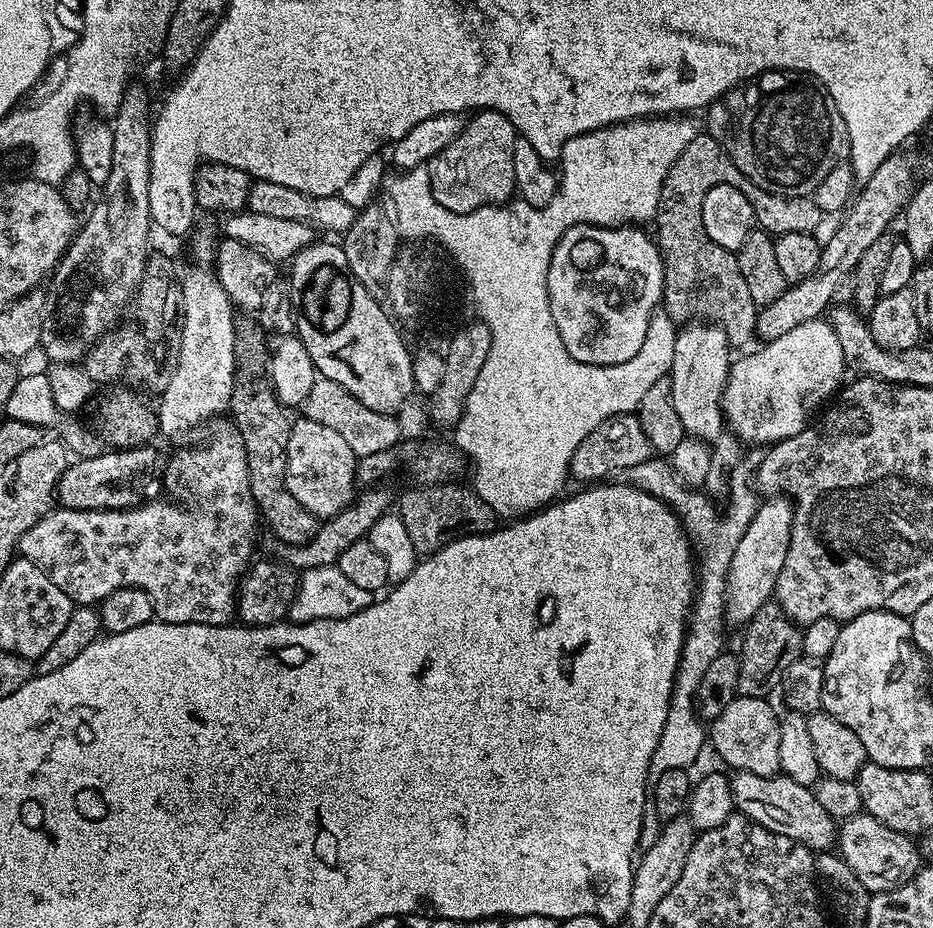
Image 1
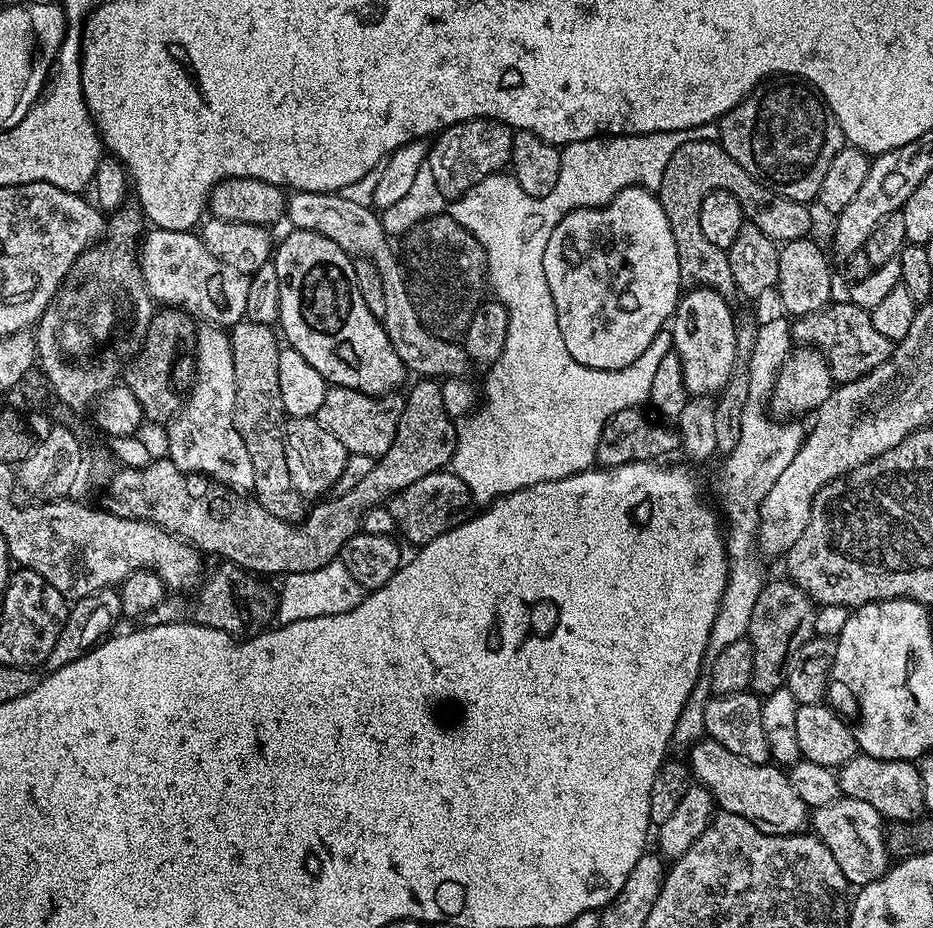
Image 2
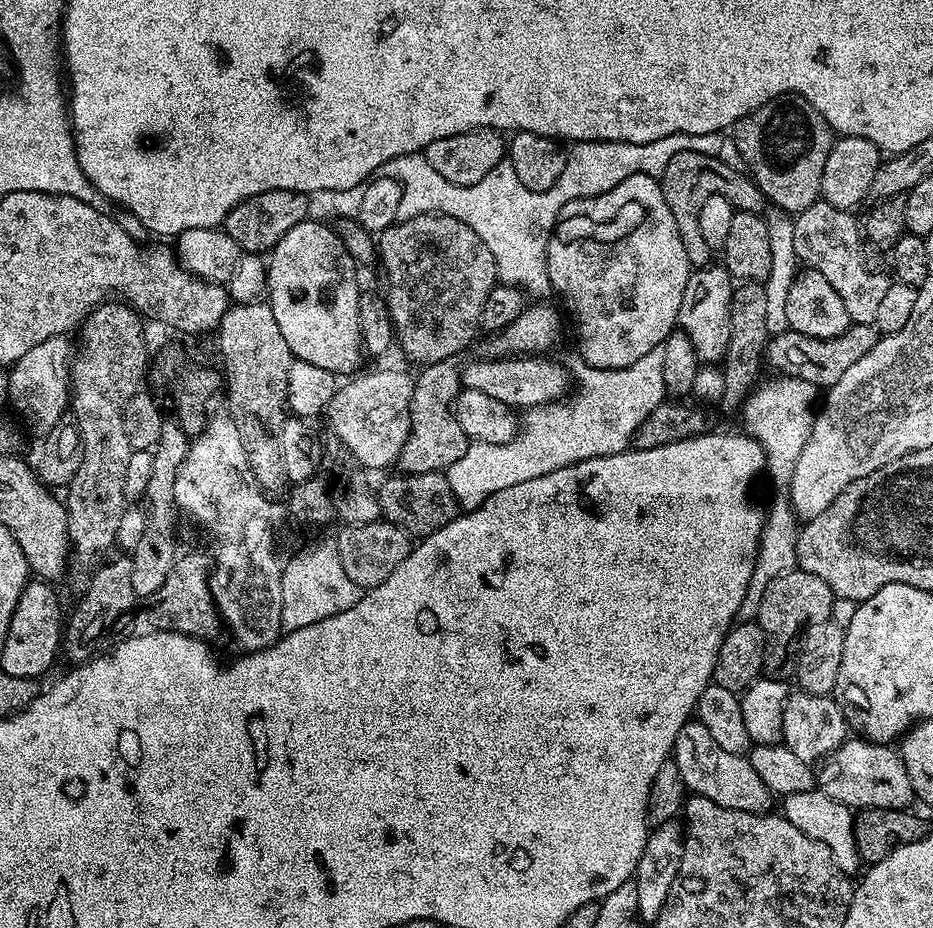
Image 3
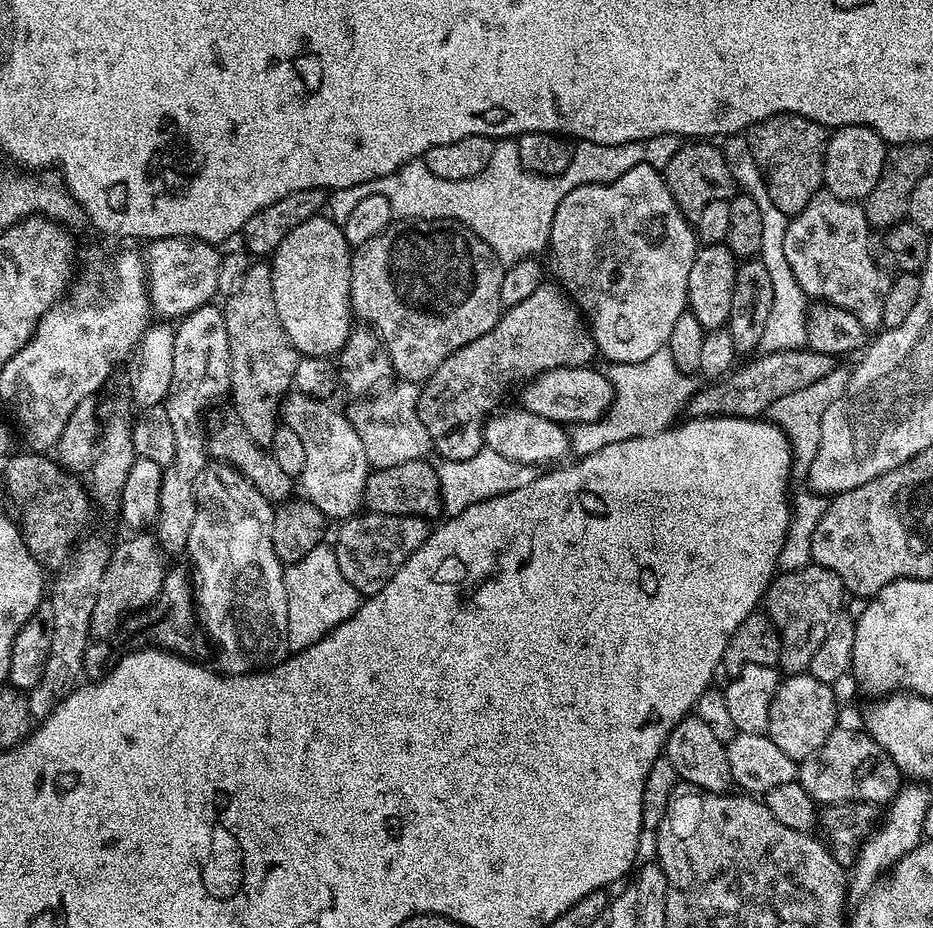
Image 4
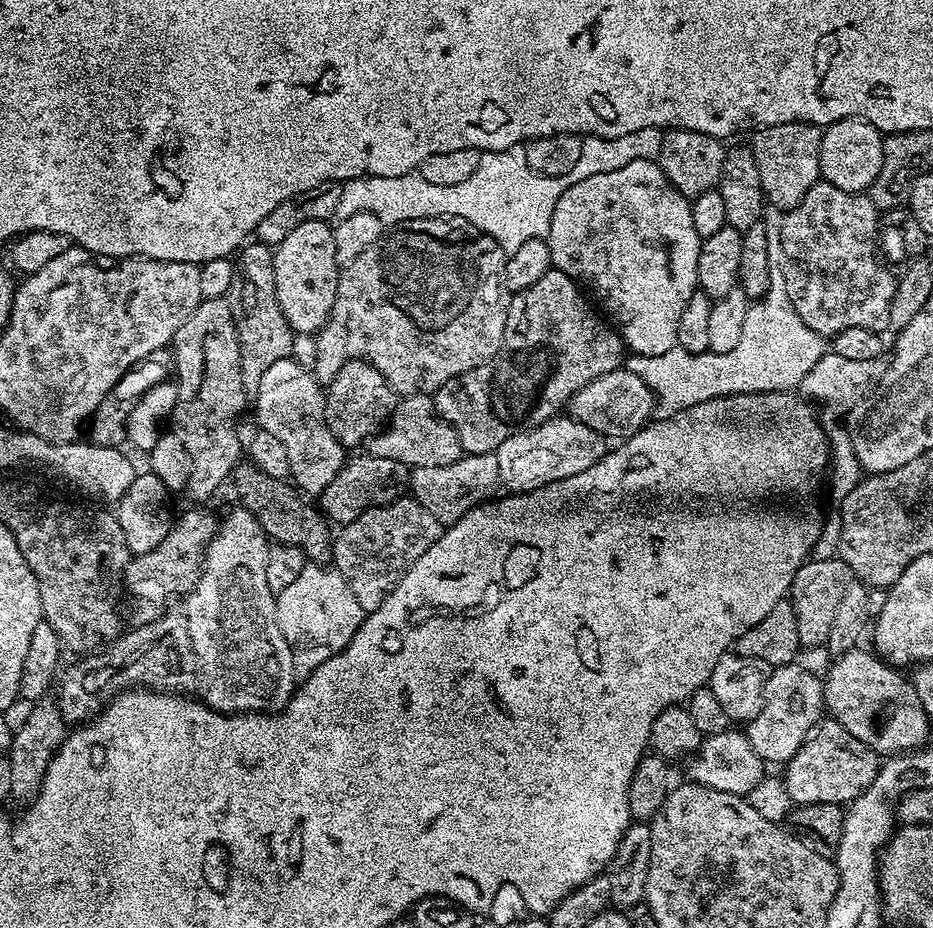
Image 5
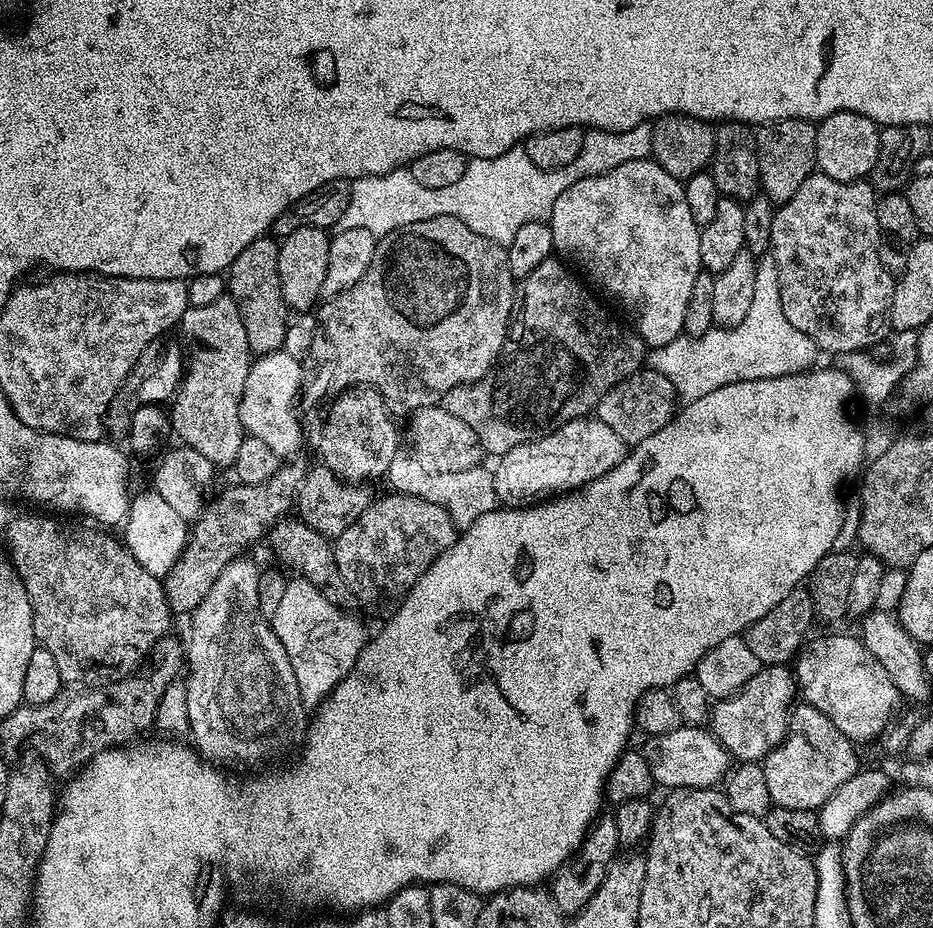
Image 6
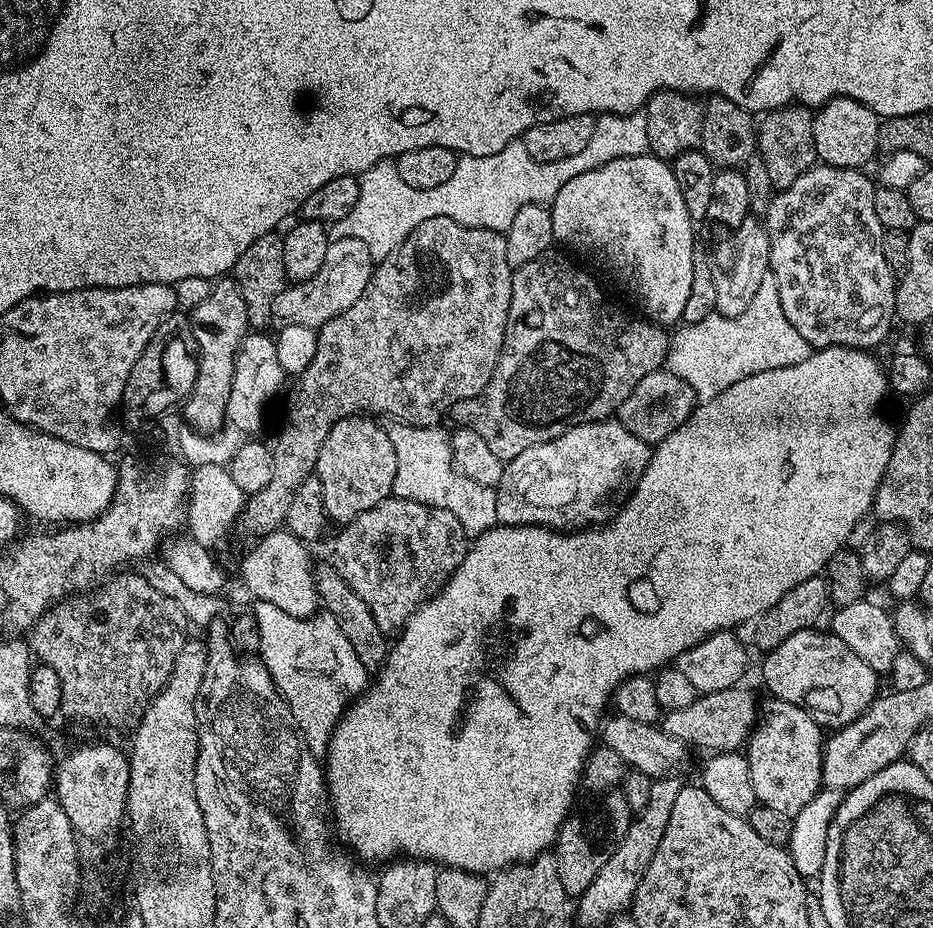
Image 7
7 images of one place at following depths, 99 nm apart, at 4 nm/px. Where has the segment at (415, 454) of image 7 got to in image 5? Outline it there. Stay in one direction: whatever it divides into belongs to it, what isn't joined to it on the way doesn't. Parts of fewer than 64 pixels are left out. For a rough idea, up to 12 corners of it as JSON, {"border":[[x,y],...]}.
{"border":[[495,455],[417,468],[411,495],[442,526],[501,483]]}

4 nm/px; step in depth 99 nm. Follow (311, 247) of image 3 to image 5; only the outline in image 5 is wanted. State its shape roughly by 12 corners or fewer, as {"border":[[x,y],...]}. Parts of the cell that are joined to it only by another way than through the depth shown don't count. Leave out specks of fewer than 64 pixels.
{"border":[[333,225],[275,245],[278,306],[296,334],[330,318],[342,262]]}

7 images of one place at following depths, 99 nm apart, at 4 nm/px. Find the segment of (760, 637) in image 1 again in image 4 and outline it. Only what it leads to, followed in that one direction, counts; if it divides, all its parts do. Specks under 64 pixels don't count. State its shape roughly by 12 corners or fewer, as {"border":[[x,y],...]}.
{"border":[[811,563],[773,579],[762,604],[781,673],[807,673],[846,589]]}

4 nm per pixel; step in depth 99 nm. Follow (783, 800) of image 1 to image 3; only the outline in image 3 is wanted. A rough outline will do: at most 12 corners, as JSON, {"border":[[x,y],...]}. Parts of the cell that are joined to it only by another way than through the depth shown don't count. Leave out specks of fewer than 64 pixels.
{"border":[[706,726],[678,730],[671,759],[689,793],[764,814],[774,796],[749,757]]}

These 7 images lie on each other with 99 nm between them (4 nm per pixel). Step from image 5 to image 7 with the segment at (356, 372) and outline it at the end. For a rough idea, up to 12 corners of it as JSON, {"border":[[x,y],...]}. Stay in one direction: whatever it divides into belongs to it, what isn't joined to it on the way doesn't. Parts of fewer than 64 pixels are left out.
{"border":[[363,415],[326,434],[314,475],[343,526],[392,495],[387,427]]}

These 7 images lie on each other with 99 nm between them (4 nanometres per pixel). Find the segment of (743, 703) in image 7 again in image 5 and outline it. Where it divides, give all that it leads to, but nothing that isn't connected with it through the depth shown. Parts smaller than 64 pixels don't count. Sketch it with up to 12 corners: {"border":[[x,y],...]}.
{"border":[[800,662],[771,669],[746,724],[767,765],[787,765],[825,712]]}

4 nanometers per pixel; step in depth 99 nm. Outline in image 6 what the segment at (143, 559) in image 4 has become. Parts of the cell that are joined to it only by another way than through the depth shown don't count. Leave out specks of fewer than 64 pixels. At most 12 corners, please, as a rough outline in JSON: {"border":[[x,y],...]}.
{"border":[[306,468],[207,501],[162,580],[191,614],[218,574],[293,511]]}

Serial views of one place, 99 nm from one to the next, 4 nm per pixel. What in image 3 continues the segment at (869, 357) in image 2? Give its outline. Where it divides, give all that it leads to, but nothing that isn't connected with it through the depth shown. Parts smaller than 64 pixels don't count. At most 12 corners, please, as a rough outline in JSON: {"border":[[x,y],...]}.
{"border":[[871,324],[838,338],[794,331],[768,341],[767,367],[832,387],[875,346]]}

